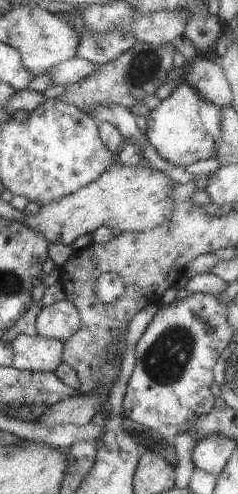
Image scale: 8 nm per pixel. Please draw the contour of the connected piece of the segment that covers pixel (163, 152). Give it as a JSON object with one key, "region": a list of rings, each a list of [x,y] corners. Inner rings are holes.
{"region":[[[186,81],[171,85],[170,93],[146,115],[144,134],[157,155],[176,166],[213,158],[221,143],[221,108],[202,98]]]}

